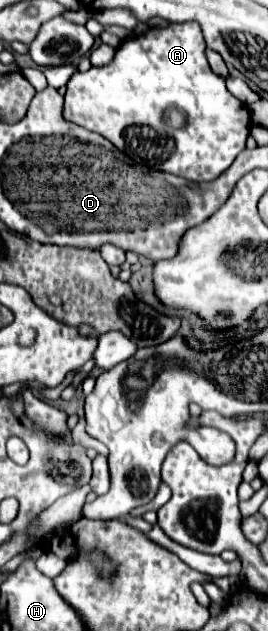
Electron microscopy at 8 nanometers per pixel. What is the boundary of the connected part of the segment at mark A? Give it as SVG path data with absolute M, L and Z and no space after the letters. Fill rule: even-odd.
M182 22L182 24L168 24L166 28L150 28L148 32L140 34L140 36L134 36L134 38L128 38L120 44L118 52L116 52L116 58L106 64L106 66L100 66L100 68L90 68L88 72L76 72L70 82L68 82L68 90L66 90L66 102L64 102L64 116L70 120L70 122L76 122L78 126L84 126L92 132L98 132L102 134L104 138L108 138L112 144L118 146L118 150L124 150L124 154L128 154L134 162L140 162L142 166L152 166L156 170L164 170L164 172L170 172L170 174L176 174L176 176L182 176L190 182L208 182L208 180L214 180L218 178L226 168L230 168L230 164L234 162L234 158L246 148L246 138L250 134L250 112L244 104L244 120L242 120L242 102L238 98L234 98L228 90L226 90L226 82L222 76L214 74L206 62L206 56L204 56L204 50L206 50L206 42L204 42L204 36L200 32L200 24L198 22ZM168 108L178 108L180 112L186 114L186 124L182 128L172 128L172 126L166 126L164 124L164 112Z

